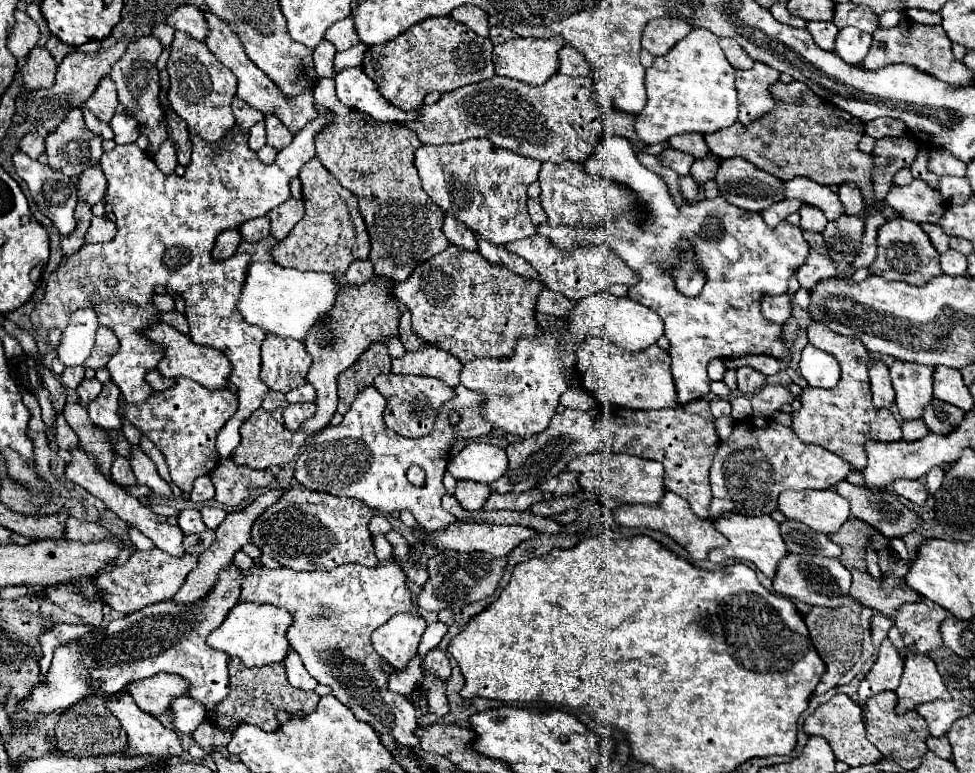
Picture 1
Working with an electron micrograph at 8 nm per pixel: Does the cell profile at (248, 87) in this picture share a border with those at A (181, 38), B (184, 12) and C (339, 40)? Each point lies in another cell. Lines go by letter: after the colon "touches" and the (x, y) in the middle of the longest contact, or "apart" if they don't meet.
A: touches (223, 65)
B: touches (206, 25)
C: apart

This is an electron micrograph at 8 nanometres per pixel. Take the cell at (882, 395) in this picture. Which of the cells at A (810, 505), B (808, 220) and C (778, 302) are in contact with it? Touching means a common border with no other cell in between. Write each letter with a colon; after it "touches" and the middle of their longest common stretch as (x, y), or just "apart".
A: apart
B: apart
C: apart

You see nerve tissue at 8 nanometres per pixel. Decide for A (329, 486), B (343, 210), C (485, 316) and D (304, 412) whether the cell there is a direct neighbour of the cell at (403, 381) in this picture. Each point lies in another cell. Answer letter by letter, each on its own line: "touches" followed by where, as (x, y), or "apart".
A: touches (402, 434)
B: apart
C: apart
D: apart

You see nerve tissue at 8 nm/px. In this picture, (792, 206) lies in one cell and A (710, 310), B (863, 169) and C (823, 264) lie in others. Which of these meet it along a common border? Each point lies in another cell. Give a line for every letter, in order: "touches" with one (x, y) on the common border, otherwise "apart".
A: touches (767, 224)
B: apart
C: apart

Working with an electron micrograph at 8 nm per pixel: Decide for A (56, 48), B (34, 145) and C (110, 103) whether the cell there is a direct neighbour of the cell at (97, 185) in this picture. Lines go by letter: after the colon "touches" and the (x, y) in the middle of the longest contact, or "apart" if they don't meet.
A: apart
B: apart
C: apart

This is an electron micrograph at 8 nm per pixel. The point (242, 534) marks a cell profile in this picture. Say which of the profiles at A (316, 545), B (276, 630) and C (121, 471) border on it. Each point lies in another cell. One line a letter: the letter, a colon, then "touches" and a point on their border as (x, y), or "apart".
A: touches (261, 513)
B: apart
C: apart

